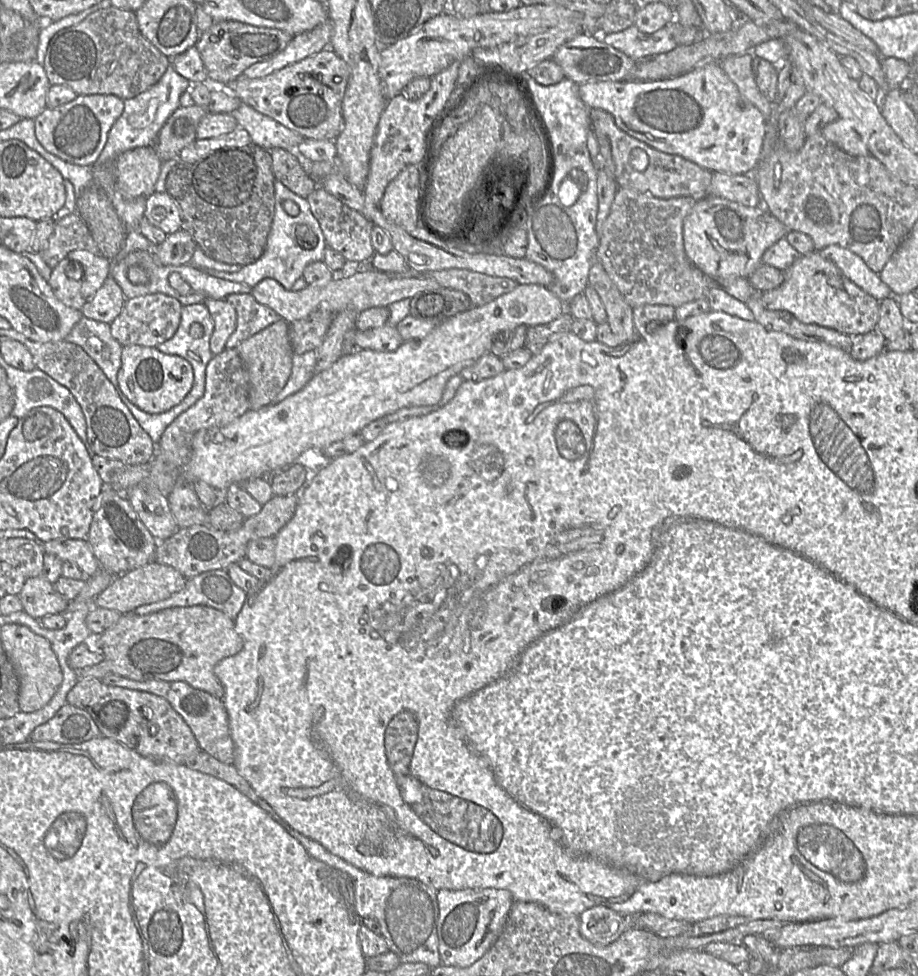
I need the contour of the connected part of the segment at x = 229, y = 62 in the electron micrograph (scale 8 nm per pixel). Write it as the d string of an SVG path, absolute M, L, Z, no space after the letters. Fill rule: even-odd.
M225 20L215 22L200 34L196 47L204 62L208 80L212 85L225 85L243 76L243 72L254 63L270 59L283 51L293 36L277 28L253 26L248 23Z

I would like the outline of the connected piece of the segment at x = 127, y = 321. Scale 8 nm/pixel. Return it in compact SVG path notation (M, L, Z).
M155 293L127 299L121 313L110 323L113 338L123 347L139 345L157 347L176 333L183 305L175 298Z

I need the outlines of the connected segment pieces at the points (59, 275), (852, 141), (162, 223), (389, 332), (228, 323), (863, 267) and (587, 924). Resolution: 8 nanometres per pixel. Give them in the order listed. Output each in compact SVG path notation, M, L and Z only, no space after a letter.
M70 258L62 259L52 269L48 284L63 304L81 311L86 302L81 293L82 277L80 277L79 267Z
M838 117L835 121L827 124L822 130L822 135L852 156L870 155L858 132L842 118Z
M154 192L147 197L144 217L167 235L182 228L180 209L175 200L166 192Z
M388 322L381 327L365 331L357 330L354 338L356 349L370 349L374 351L394 351L403 342L396 325Z
M208 298L203 303L214 321L214 330L210 338L210 351L218 355L226 349L226 342L236 329L236 311L226 299Z
M832 244L818 252L824 258L831 260L847 278L879 302L893 295L879 274L872 271L860 256L849 249Z
M604 906L591 907L579 915L579 931L594 946L607 946L627 930L627 918Z

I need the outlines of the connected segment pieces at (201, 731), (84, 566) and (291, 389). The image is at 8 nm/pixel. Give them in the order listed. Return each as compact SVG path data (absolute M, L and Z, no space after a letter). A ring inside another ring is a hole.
M113 673L108 674L101 681L108 686L148 692L163 697L189 726L201 751L206 752L225 764L231 765L234 763L234 742L230 735L228 714L222 699L214 697L205 691L193 688L182 681L135 681Z
M53 539L43 543L43 550L63 562L75 562L85 577L92 577L101 569L86 539Z
M310 350L303 354L293 354L292 371L284 388L274 398L272 404L284 400L286 397L300 391L314 376L317 362L317 350Z

